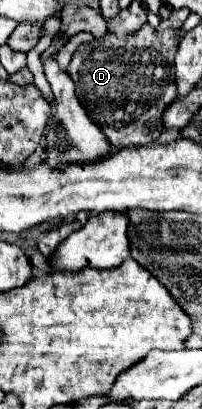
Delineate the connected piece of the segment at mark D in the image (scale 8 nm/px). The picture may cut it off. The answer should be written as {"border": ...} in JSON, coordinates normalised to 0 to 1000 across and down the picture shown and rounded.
{"border":[[[733,59],[634,93],[574,93],[574,83],[535,78],[505,93],[475,93],[436,108],[386,112],[337,161],[337,181],[376,205],[376,230],[426,279],[455,289],[465,303],[495,308],[495,318],[515,323],[515,333],[535,337],[554,357],[574,362],[713,357],[713,352],[762,347],[792,333],[792,323],[812,318],[802,274],[832,259],[832,249],[881,240],[871,191],[851,176],[871,122],[881,122],[871,73],[782,78]]]}

